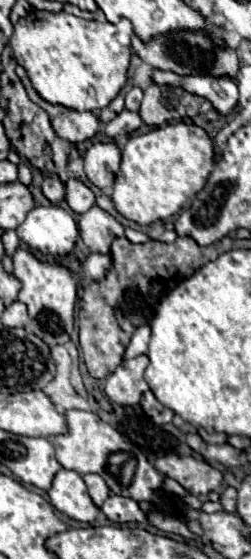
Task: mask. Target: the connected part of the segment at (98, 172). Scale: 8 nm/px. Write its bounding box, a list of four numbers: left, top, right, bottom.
[85,142,121,190]

